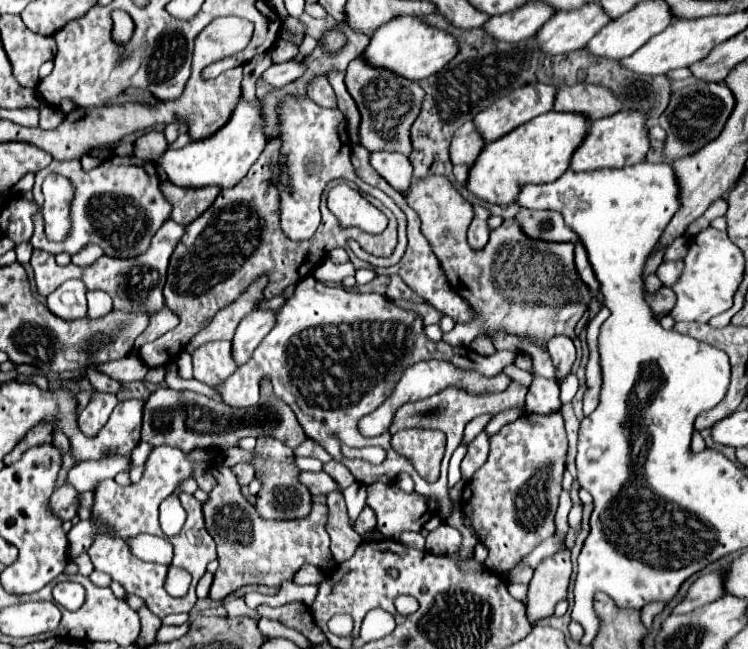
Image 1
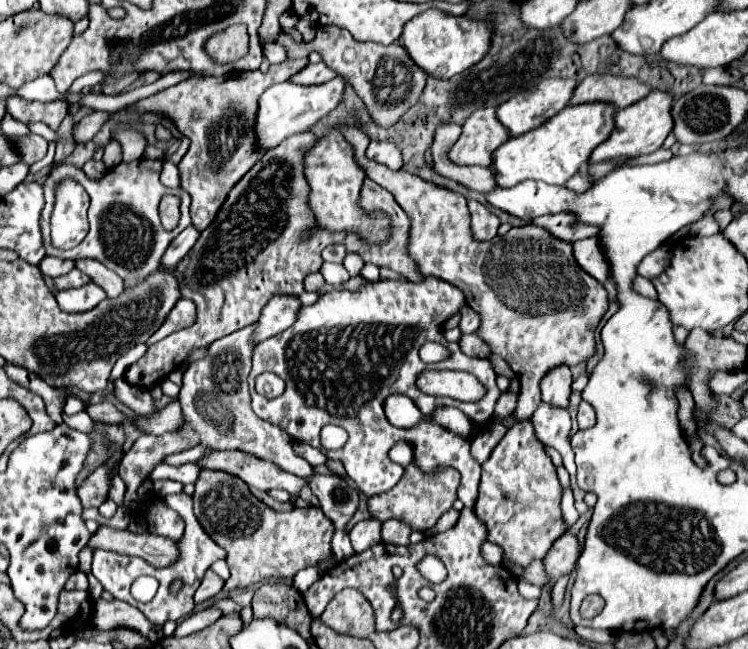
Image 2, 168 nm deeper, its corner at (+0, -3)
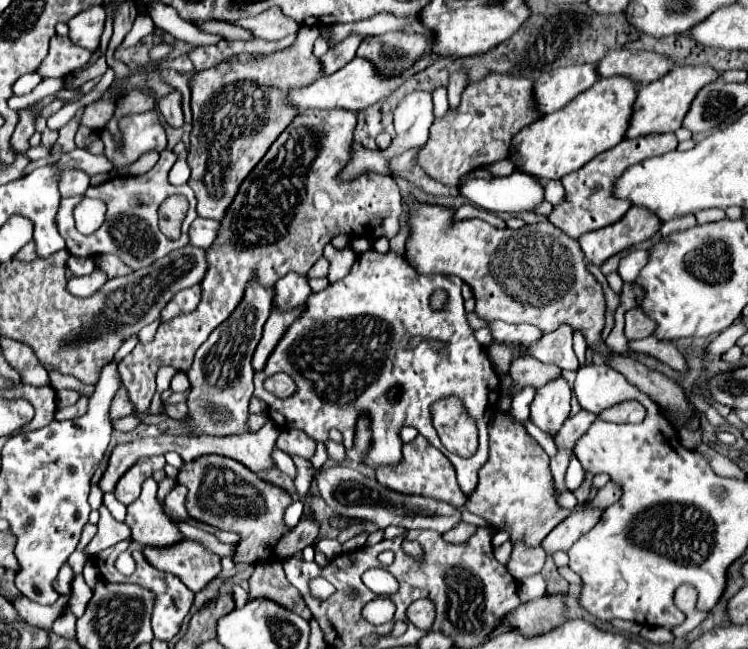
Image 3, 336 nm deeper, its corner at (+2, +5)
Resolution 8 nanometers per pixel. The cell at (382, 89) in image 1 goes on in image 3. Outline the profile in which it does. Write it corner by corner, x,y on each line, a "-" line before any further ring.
408,32
366,36
358,48
358,56
370,60
384,76
398,76
408,72
416,60
424,56
424,52
428,52
428,40

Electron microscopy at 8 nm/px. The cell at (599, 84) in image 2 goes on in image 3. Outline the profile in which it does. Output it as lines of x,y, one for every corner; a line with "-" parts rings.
616,50
608,52
596,66
600,78
610,76
626,76
636,84
648,84
662,78
670,70
672,62
664,56
656,56
654,52
638,52
638,50

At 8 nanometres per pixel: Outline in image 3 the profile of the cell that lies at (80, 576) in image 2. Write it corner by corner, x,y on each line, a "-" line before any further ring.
64,564
58,572
58,578
54,580
54,590
58,594
70,594
70,586
72,586
72,580
74,580
74,572
68,564

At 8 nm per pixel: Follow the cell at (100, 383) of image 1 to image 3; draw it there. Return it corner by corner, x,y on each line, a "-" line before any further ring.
162,404
162,412
168,418
184,420
186,418
186,404

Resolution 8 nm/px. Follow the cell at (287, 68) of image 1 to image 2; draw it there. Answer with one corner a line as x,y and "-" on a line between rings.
324,62
318,64
308,64
302,72
294,74
290,82
294,84
324,84
328,80
332,80
334,76
338,76
332,68
328,68

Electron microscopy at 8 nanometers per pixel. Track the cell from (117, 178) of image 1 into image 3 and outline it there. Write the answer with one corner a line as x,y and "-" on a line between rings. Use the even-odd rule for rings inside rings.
164,150
160,154
160,160
158,164
142,174
142,176
116,176
100,186
90,186
88,192
84,196
90,196
90,198
100,198
104,200
106,204
106,220
104,224
90,236
84,236
76,230
74,226
74,208
76,204
82,200
80,196
78,198
62,198
60,200
60,208
58,208
58,214
56,214
56,226
58,226
58,232
60,236
66,240
66,250
72,254
72,256
96,256
96,254
114,254
118,256
126,266
130,266
132,270
138,270
138,268
144,268
148,264
154,264
156,260
164,258
168,252
172,250
178,250
182,246
188,244
188,228
192,224
192,220
198,216
196,214
196,196
194,196
194,190
184,184
184,186
174,186
168,182
168,170
172,168
172,164
176,162
176,154
172,150
-
172,194
184,194
188,196
190,200
190,208
188,208
188,214
182,222
182,236
178,240
168,240
160,228
158,228
158,206

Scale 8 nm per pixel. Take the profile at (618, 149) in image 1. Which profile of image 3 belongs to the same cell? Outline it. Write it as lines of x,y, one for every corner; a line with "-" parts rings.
674,66
660,80
642,86
638,90
638,98
634,102
630,126
626,130
626,138
676,132
682,126
682,120
688,112
688,104
690,104
692,96
696,96
696,92
702,88
702,84
712,82
716,78
718,78
718,74
708,66

